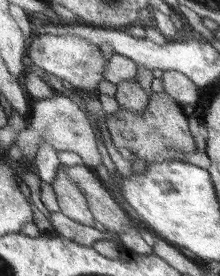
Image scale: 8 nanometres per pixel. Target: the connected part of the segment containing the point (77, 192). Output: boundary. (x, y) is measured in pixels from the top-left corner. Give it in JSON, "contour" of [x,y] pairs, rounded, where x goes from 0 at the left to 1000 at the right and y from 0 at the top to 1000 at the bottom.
{"contour":[[[277,598],[268,645],[245,667],[264,721],[277,743],[277,768],[336,801],[427,819],[441,801],[423,764],[409,757],[409,732],[386,699],[359,681],[341,652],[323,652],[305,630],[305,601]]]}

